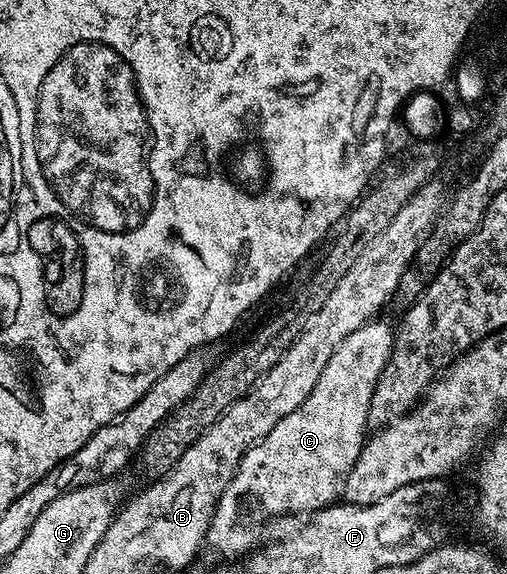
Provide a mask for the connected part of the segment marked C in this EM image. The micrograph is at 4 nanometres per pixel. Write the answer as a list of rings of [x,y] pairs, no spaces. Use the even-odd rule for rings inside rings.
[[[331,356],[329,362],[325,362],[325,370],[321,370],[321,378],[317,378],[317,386],[313,386],[309,398],[305,398],[305,402],[301,402],[301,406],[297,406],[293,414],[285,414],[285,418],[281,418],[281,422],[277,422],[277,426],[273,426],[273,430],[269,430],[265,438],[258,440],[244,454],[239,468],[225,486],[215,513],[211,516],[205,541],[208,549],[211,547],[219,556],[246,557],[256,551],[255,527],[262,520],[271,520],[274,516],[291,516],[294,512],[314,514],[340,499],[343,477],[353,466],[365,443],[363,428],[368,427],[367,415],[373,390],[377,386],[377,368],[371,368],[371,372],[355,368],[363,364],[365,362],[353,362],[351,358],[343,362],[343,358],[335,360]]]

